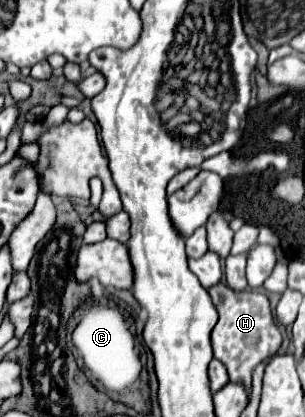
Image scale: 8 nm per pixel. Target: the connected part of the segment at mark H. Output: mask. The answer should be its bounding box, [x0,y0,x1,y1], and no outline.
[208,283,282,397]

